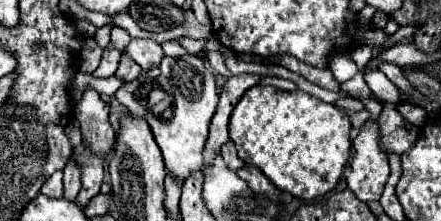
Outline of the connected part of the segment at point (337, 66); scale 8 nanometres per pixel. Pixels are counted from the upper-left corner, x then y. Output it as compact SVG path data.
M337 55L337 59L331 61L331 73L333 77L339 81L339 83L345 83L349 81L351 77L355 77L359 73L355 61L349 57L349 55Z

